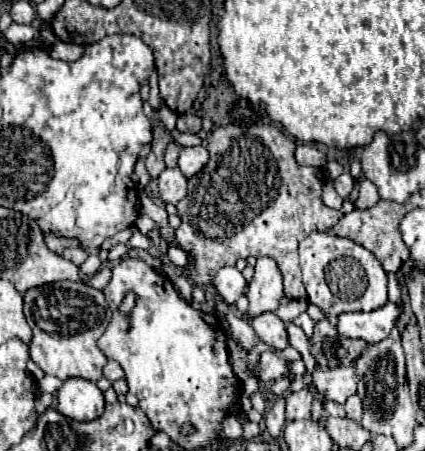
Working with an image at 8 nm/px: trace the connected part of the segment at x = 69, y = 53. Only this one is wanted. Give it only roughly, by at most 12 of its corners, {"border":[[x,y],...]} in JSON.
{"border":[[55,41],[49,53],[61,61],[77,61],[83,47]]}

